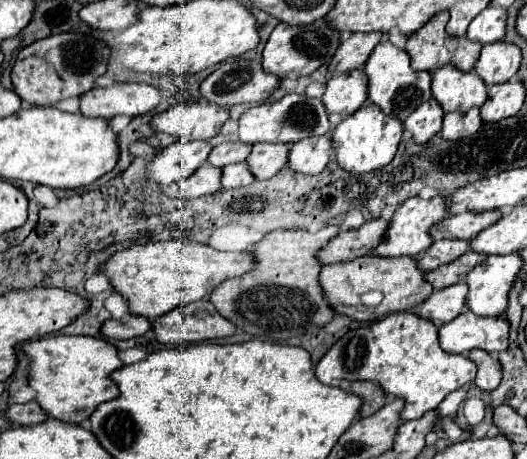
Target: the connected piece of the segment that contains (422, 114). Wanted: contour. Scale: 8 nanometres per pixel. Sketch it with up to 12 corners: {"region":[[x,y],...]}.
{"region":[[437,99],[421,103],[403,123],[417,143],[441,131]]}

